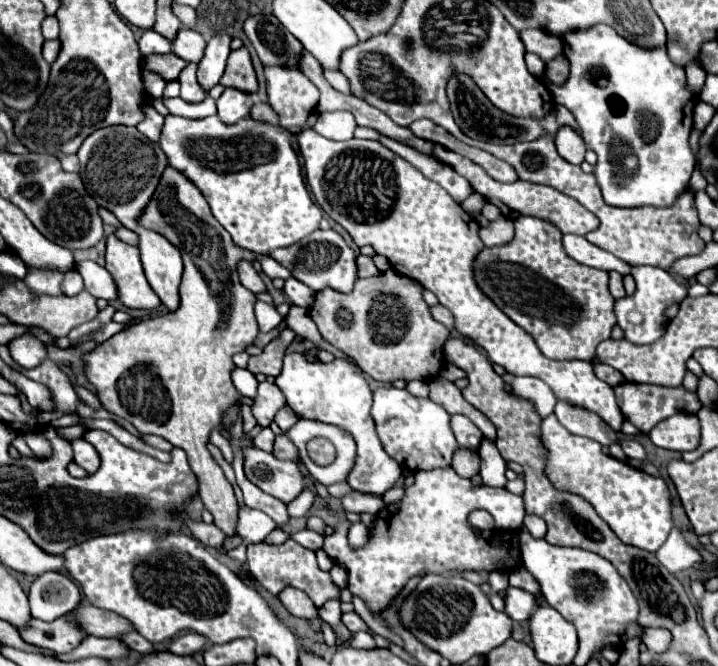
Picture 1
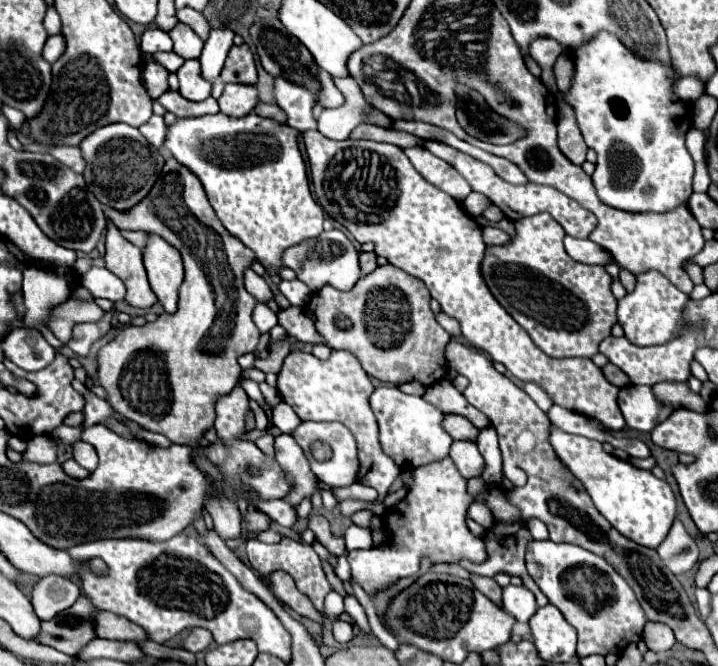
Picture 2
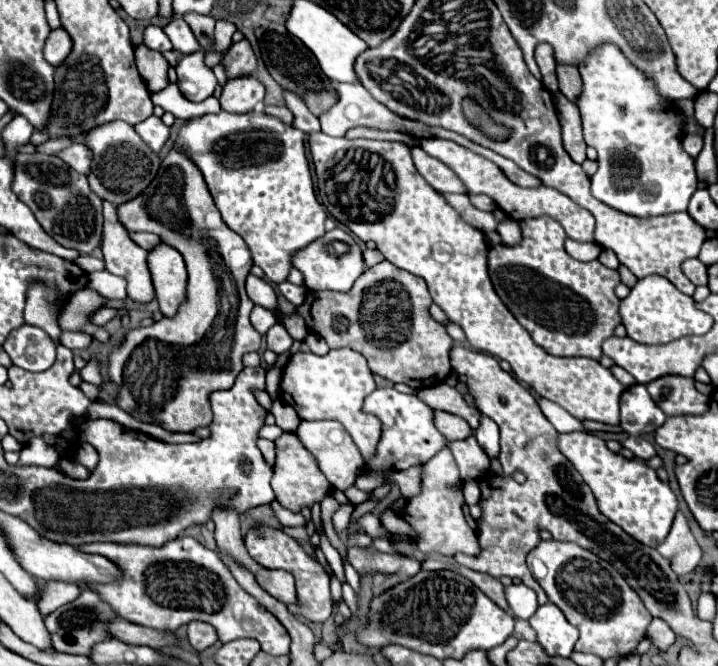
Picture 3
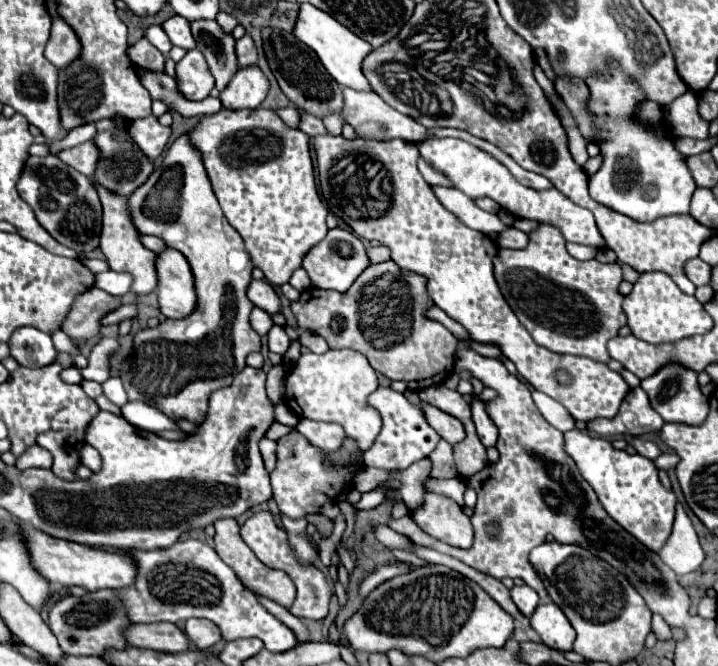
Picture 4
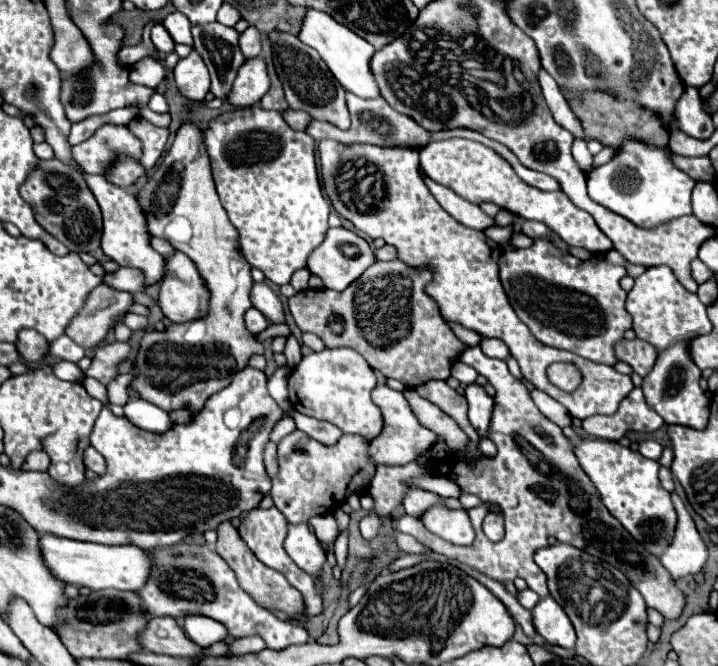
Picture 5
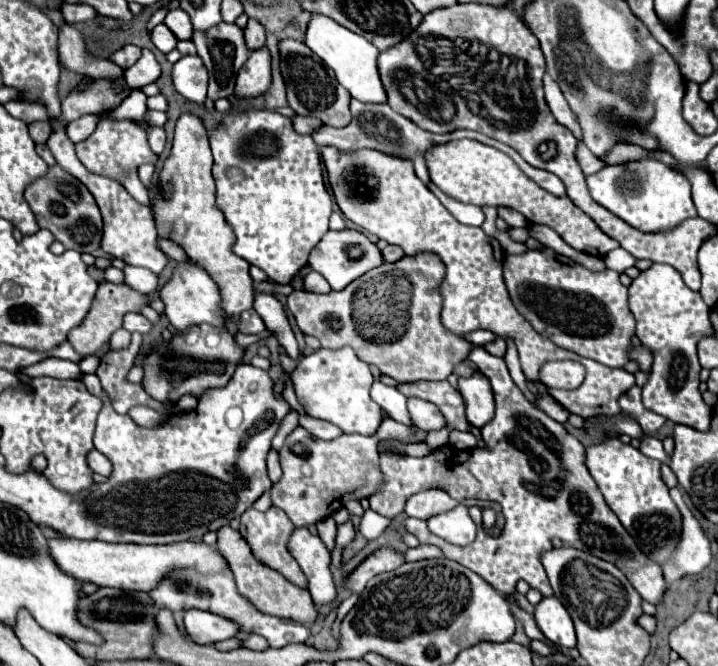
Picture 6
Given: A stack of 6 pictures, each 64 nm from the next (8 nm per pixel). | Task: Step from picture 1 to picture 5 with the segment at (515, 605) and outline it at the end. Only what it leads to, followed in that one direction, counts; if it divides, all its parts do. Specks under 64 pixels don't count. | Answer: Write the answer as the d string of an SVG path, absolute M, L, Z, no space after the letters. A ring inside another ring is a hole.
M526 588L526 590L520 590L518 592L518 596L516 596L516 600L526 608L526 610L532 610L536 604L538 604L538 600L540 600L540 596L534 592L534 590L530 590L530 588Z

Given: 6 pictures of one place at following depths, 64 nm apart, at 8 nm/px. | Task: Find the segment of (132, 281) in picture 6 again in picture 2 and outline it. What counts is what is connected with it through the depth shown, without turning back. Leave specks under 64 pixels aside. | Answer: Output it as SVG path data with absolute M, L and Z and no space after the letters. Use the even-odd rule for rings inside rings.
M92 266L86 272L86 290L94 296L94 298L108 298L112 302L124 300L124 284L122 280L118 280L112 272L108 272L106 268L96 268Z

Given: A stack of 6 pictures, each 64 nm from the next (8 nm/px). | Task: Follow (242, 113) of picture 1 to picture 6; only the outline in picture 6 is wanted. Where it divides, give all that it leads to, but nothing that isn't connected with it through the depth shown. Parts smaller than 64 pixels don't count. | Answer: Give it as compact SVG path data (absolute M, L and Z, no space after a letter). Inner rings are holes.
M266 48L254 50L246 64L240 68L236 78L236 96L238 98L256 98L266 94L270 88L270 54Z

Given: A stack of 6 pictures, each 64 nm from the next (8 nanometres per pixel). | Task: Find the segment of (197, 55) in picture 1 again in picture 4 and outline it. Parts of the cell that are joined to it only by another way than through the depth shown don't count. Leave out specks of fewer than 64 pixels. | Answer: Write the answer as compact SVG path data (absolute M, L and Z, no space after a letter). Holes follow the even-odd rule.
M172 16L172 18L168 18L168 20L162 24L162 28L164 28L164 32L168 34L168 38L170 38L170 42L172 42L174 46L180 46L180 48L184 48L184 50L196 48L196 42L194 42L194 38L192 38L190 22L188 22L188 20L184 20L184 18L180 18L180 16Z

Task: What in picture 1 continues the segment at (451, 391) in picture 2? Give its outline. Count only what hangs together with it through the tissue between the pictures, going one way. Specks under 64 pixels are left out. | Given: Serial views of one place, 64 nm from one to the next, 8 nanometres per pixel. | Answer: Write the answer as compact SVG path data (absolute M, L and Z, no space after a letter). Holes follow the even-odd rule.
M436 376L434 380L430 380L430 398L444 406L444 410L448 414L462 414L466 418L470 418L484 434L486 440L496 440L496 428L490 424L490 420L480 412L476 410L472 404L468 404L462 396L462 392L456 388L454 382L442 378L442 376Z

